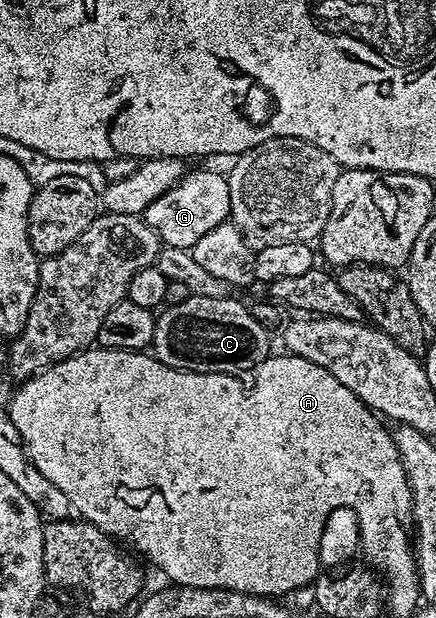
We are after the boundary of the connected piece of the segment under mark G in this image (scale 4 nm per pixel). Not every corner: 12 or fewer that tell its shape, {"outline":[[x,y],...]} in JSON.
{"outline":[[190,170],[146,207],[165,247],[227,223],[229,179]]}

